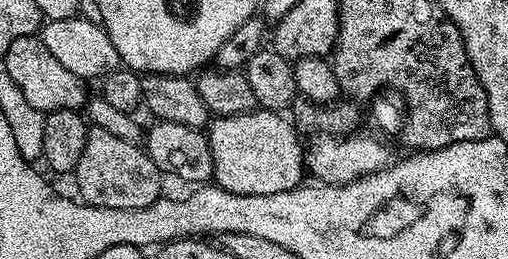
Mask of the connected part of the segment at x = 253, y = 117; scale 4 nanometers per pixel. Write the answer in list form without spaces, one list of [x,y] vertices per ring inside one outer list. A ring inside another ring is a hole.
[[[255,107],[243,115],[213,117],[207,129],[211,159],[213,160],[212,180],[220,187],[235,195],[275,195],[275,191],[291,191],[302,184],[307,173],[307,153],[300,145],[299,134],[293,128],[292,120],[285,121],[280,112]]]

